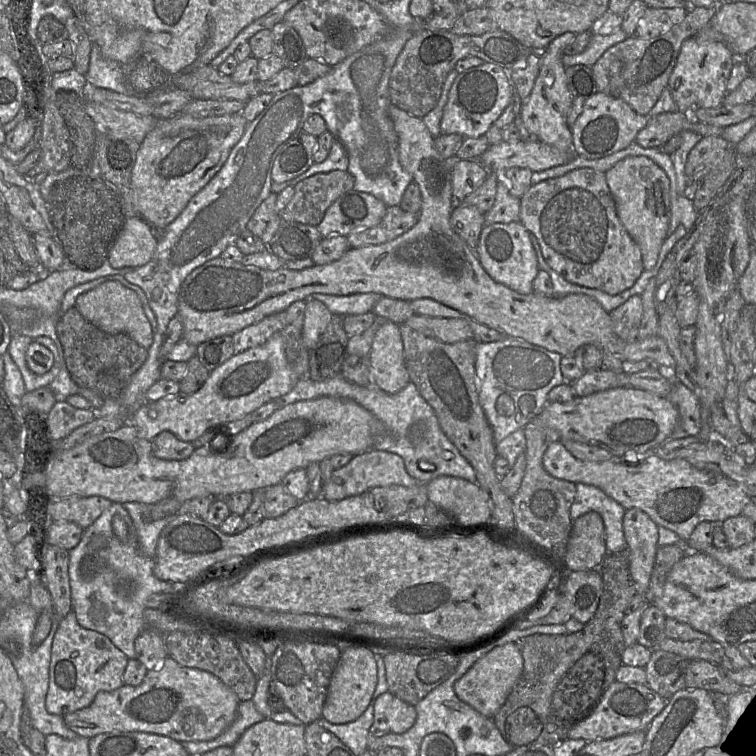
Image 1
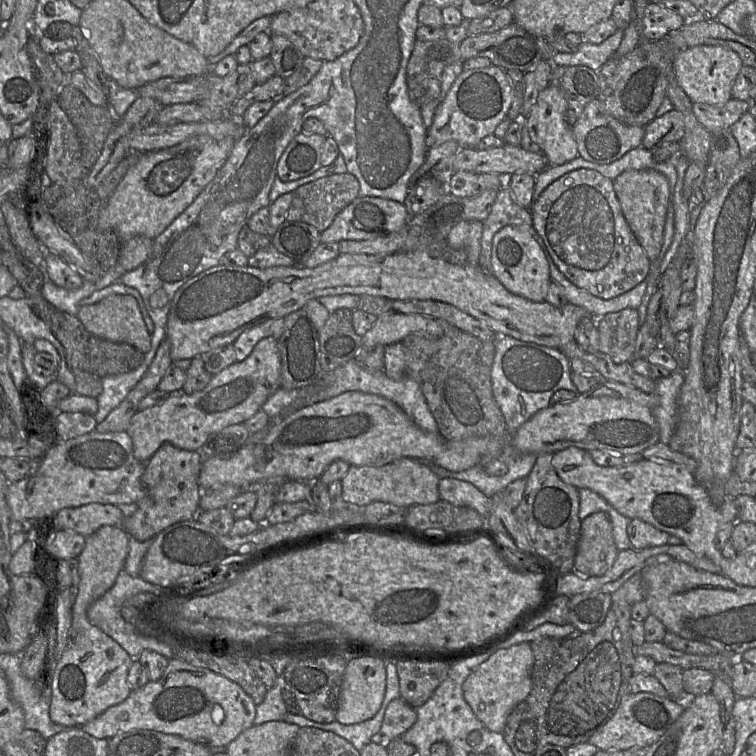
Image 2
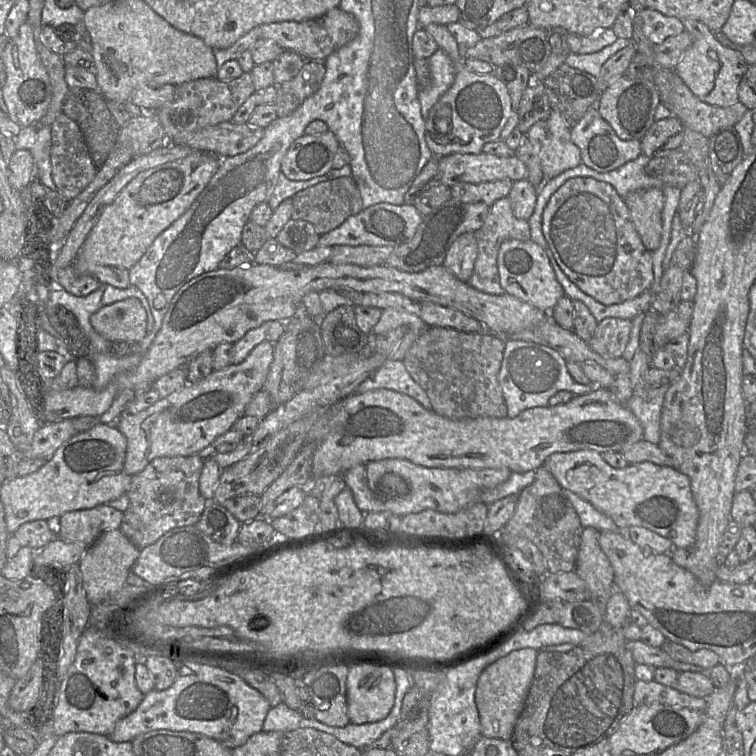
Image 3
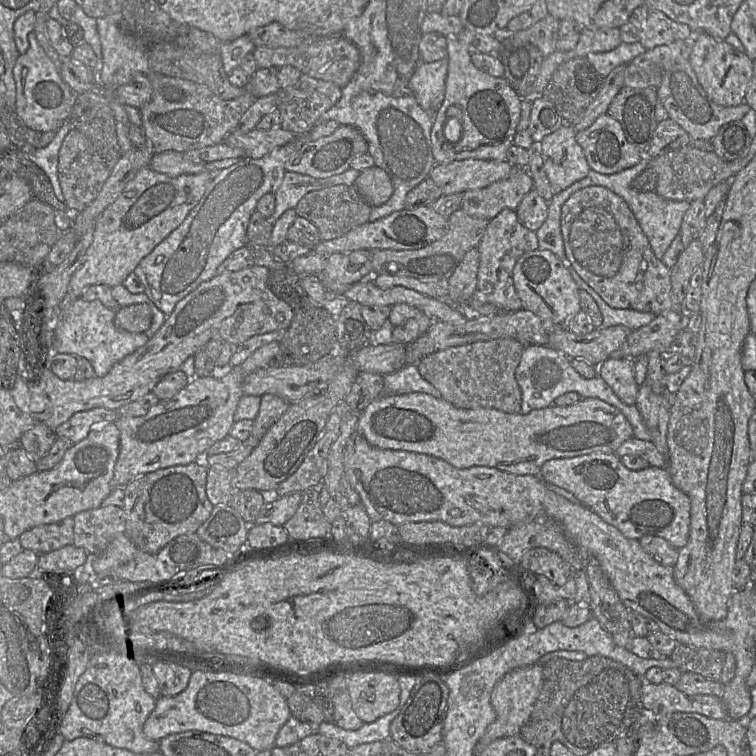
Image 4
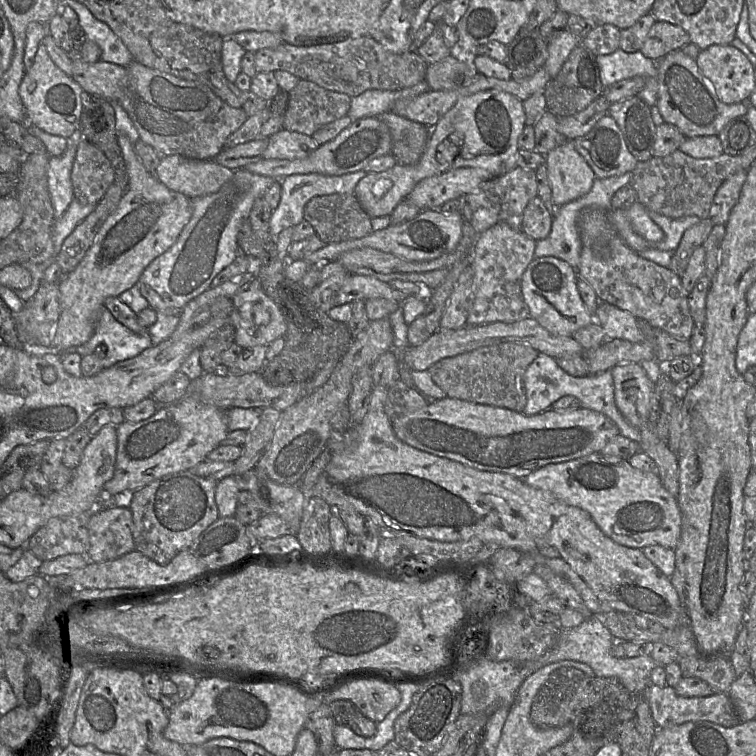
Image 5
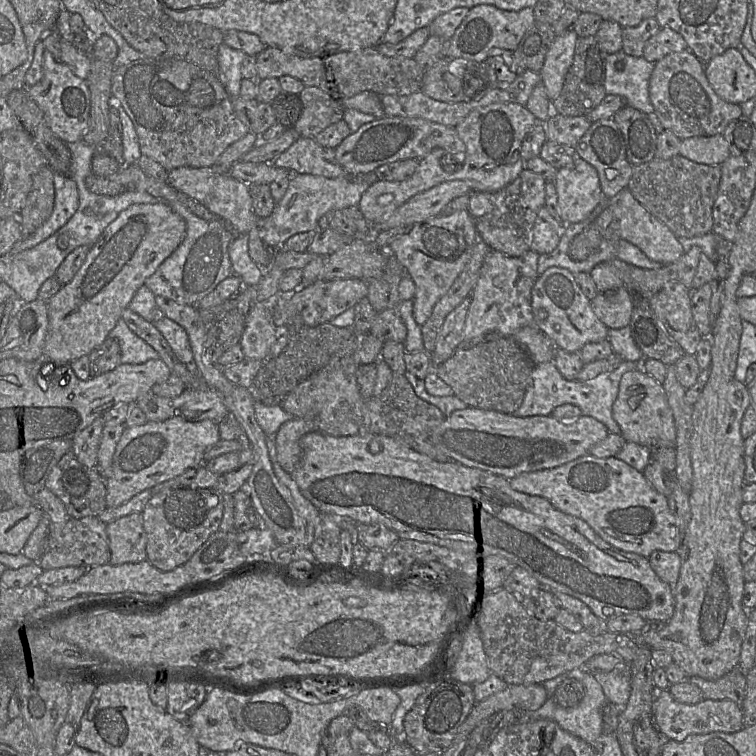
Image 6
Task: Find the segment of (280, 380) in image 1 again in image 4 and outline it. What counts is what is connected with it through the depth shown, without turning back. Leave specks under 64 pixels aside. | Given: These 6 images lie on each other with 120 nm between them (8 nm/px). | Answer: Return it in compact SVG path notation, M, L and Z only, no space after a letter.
M280 343L258 348L241 365L231 368L221 379L194 377L169 400L159 401L144 416L119 416L114 422L120 432L119 456L114 468L112 488L124 488L144 474L171 466L202 460L205 452L224 439L235 423L234 414L243 396L243 380L251 373L271 365Z

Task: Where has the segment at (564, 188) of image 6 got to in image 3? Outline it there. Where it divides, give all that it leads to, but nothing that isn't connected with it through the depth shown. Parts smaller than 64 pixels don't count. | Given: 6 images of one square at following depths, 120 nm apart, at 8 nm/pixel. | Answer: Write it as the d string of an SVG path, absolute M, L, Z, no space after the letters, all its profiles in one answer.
M552 110L547 120L535 123L527 132L547 179L582 163L580 149L571 138L571 128L559 111Z

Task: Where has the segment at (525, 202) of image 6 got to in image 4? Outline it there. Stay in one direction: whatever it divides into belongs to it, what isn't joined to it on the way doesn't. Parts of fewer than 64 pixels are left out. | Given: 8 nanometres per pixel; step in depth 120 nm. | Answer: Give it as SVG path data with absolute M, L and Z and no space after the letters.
M516 168L503 180L463 193L461 209L468 215L490 221L503 209L516 211L525 195L533 189L533 179L527 169Z

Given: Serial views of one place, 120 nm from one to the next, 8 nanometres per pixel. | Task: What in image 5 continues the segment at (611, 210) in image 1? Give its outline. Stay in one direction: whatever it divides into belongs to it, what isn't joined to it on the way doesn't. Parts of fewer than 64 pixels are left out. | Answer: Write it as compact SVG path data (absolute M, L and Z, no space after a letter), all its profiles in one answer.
M583 208L577 226L582 243L577 275L594 289L599 301L625 310L637 319L644 319L676 339L689 341L695 322L680 277L670 268L642 258L629 248L608 221L607 212L601 209Z

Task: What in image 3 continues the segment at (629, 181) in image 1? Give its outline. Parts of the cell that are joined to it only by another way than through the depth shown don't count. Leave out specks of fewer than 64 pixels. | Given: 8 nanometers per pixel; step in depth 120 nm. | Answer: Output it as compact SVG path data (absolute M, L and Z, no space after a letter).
M639 189L628 193L623 199L644 246L651 252L655 251L662 235L662 209L665 201L662 189Z

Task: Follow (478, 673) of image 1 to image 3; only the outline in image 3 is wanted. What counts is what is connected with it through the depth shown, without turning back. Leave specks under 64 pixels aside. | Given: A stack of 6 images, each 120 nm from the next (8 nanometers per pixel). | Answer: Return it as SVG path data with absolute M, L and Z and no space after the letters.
M534 648L515 650L499 658L481 672L475 690L475 702L483 737L511 739L534 678L537 654L538 651Z

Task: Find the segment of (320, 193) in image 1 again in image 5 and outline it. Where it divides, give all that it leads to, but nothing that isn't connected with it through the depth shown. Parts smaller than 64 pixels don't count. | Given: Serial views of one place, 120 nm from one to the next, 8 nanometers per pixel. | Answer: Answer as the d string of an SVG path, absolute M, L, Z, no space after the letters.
M329 194L308 201L304 220L325 244L359 239L372 232L371 218L353 194Z

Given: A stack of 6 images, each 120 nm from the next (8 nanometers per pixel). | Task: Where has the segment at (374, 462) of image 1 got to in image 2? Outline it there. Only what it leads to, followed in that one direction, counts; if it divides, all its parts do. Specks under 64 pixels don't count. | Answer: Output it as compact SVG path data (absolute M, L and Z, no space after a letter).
M400 458L380 467L350 466L341 479L342 497L350 505L365 507L373 501L389 502L400 507L432 504L440 500L440 478L430 465L413 458Z

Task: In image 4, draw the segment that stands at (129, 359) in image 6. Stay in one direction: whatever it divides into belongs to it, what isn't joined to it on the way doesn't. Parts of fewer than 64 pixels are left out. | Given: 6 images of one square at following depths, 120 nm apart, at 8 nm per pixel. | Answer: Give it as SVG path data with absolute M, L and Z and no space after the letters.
M74 300L65 312L61 311L61 317L54 330L53 353L85 358L93 366L95 377L104 377L115 364L149 341L144 332L131 333L117 327L115 314L116 311L107 308L99 300Z

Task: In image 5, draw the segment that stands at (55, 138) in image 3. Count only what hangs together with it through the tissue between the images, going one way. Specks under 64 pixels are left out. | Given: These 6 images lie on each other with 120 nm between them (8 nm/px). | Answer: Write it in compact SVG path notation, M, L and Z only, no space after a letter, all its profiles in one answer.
M85 139L77 144L71 169L74 199L96 205L115 181L116 172L105 154Z

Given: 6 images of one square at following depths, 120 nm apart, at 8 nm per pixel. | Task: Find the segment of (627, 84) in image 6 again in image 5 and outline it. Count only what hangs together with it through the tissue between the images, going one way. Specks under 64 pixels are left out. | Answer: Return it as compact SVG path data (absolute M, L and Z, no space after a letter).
M618 48L608 55L597 55L597 62L600 67L600 77L604 91L616 82L624 79L641 76L645 79L645 85L643 89L636 95L642 101L644 101L649 107L657 106L657 62L645 57L642 52L636 51L634 53L627 53L621 48Z

